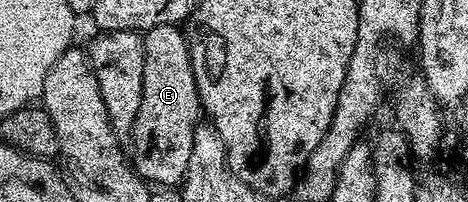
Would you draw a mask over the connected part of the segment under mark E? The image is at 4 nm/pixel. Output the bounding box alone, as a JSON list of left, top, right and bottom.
[131,24,203,186]

